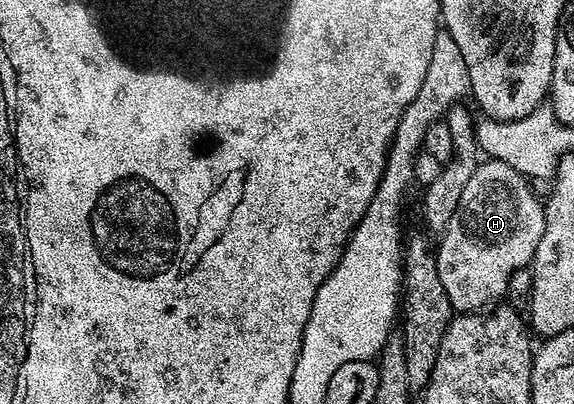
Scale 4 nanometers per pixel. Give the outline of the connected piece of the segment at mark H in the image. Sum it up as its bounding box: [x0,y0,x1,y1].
[436,158,546,313]

